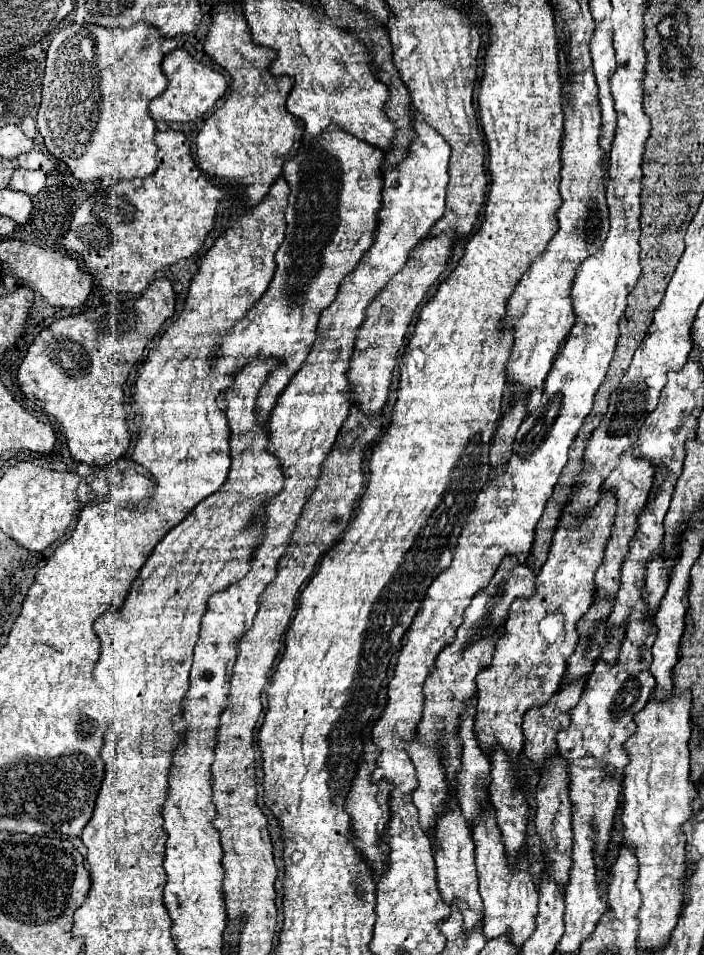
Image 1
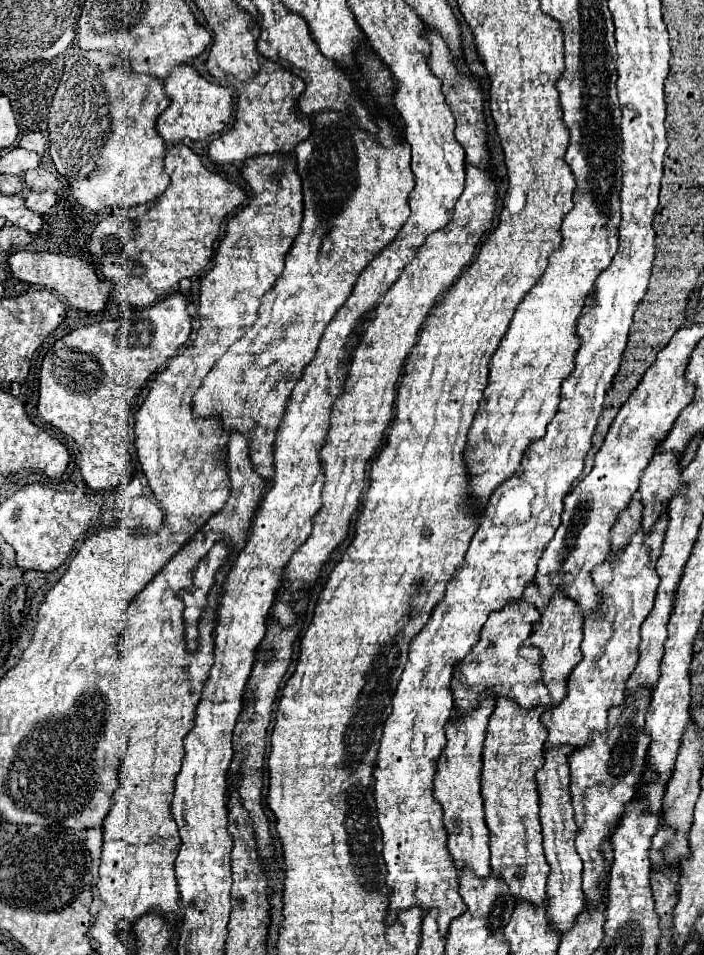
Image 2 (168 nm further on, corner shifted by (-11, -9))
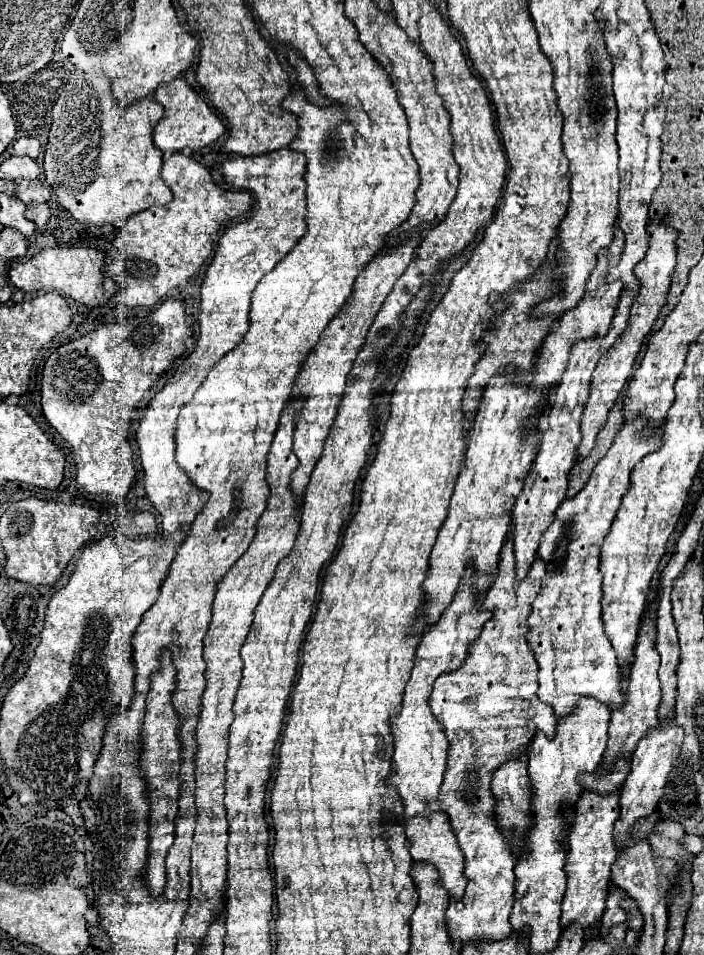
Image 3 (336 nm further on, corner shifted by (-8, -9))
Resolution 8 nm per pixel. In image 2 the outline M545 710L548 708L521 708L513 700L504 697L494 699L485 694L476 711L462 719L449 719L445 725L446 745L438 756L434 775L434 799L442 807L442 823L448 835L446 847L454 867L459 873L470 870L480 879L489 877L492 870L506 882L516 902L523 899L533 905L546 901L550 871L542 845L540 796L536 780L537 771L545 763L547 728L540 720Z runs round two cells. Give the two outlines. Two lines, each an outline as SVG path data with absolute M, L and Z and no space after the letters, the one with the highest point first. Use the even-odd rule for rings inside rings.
M485 694L482 704L472 714L462 719L449 719L446 730L446 745L438 756L437 771L434 775L434 799L442 807L442 823L446 828L450 857L459 873L470 870L480 879L489 877L490 847L489 828L486 827L484 803L481 795L481 774L483 768L483 743L496 699Z
M504 697L496 699L483 743L483 768L480 782L486 827L490 832L490 869L498 873L502 881L506 882L516 902L523 899L533 905L540 905L546 901L546 883L550 871L542 845L542 827L539 816L540 796L536 780L537 771L545 763L544 747L547 728L540 720L545 710L548 708L521 708L513 700Z

